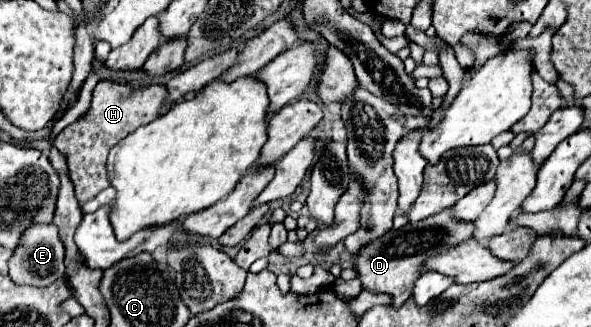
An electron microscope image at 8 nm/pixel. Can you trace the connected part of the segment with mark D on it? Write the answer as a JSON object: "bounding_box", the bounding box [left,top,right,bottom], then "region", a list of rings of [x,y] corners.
{"bounding_box":[355,209,473,307],"region":[[[451,209],[431,215],[425,221],[405,225],[401,229],[391,229],[381,239],[375,239],[367,247],[363,247],[355,259],[363,289],[389,293],[395,299],[393,305],[401,307],[411,297],[411,289],[419,279],[419,273],[425,271],[423,261],[435,255],[437,251],[451,249],[451,245],[459,245],[461,241],[471,239],[471,233],[473,233],[473,221],[455,221],[455,217],[451,217]]]}

